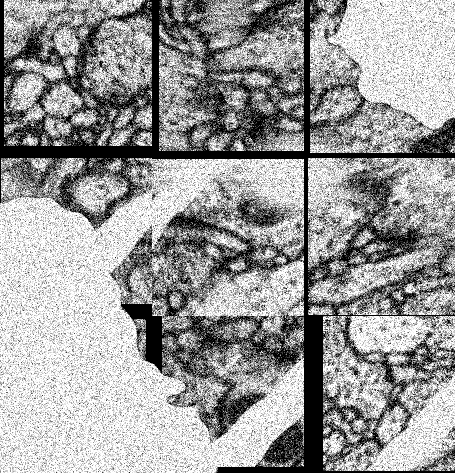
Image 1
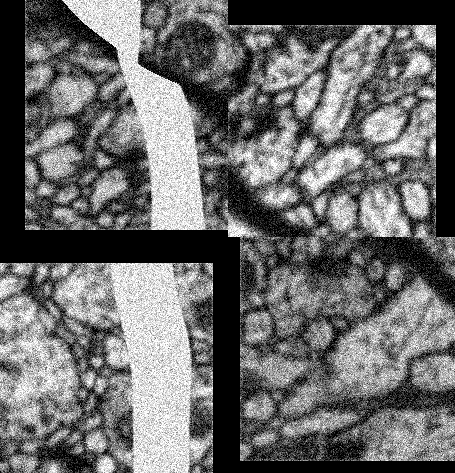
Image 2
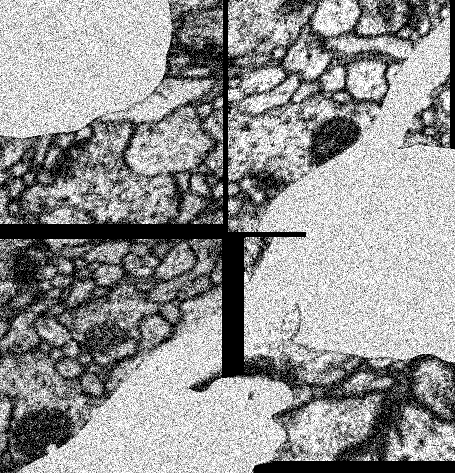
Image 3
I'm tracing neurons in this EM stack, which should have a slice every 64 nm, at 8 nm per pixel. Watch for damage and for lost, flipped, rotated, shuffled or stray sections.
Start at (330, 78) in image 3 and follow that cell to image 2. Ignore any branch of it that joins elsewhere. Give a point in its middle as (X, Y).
(340, 212)

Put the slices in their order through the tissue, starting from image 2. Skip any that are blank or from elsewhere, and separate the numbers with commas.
2, 1, 3

